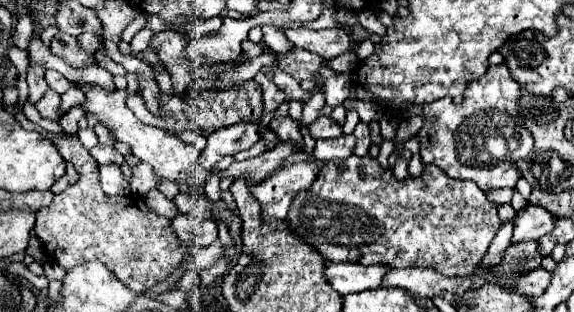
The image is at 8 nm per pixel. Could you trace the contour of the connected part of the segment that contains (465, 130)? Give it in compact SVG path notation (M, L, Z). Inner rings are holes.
M505 63L491 65L487 73L469 83L461 103L453 103L451 97L425 103L425 127L419 131L421 159L423 163L437 165L449 177L471 179L481 191L515 187L523 177L517 167L519 159L527 159L533 153L533 135L525 127L517 113L521 87L511 77Z

